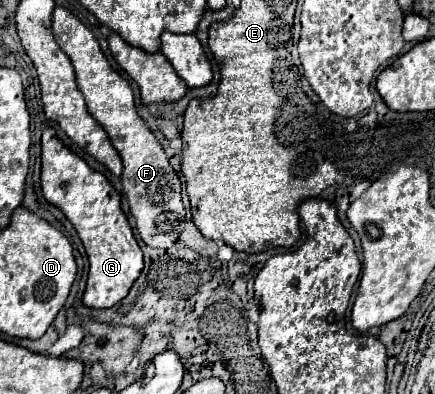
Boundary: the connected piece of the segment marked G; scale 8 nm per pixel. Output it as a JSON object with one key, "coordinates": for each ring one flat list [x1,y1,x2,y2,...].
{"coordinates":[[52,128,42,134,42,172,40,186,44,198,58,206,66,218,74,224,88,260,90,272,82,304,86,308,110,308,118,304,136,278,142,272,142,250,132,234,126,214,120,208,120,194,112,188,104,174,92,170,80,156,70,152,58,138]]}

